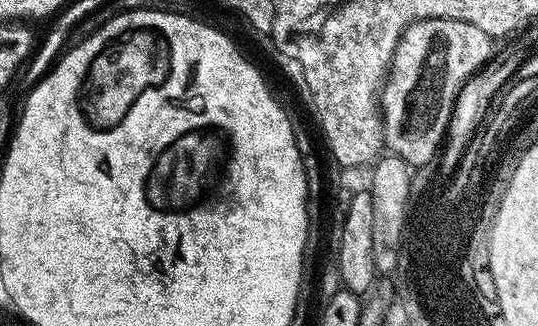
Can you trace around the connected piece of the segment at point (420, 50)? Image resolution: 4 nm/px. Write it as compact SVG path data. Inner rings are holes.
M421 19L400 37L396 45L396 53L390 62L390 72L382 84L380 110L384 120L384 143L393 154L399 155L405 163L422 169L425 163L435 162L440 148L446 138L446 127L450 124L452 109L456 105L457 94L496 50L490 35L484 29L476 29L476 25L468 25L468 21L452 21L451 19Z

